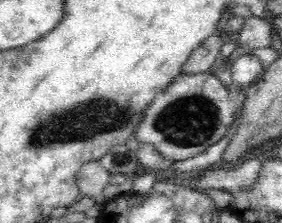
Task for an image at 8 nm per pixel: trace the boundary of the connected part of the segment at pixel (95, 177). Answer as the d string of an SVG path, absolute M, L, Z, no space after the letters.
M99 161L84 163L75 175L80 195L92 198L94 204L102 204L106 201L103 193L109 184L108 177L110 172L104 169Z

